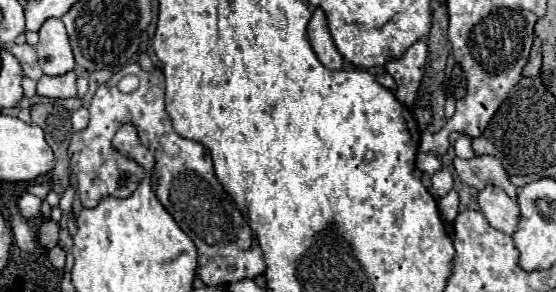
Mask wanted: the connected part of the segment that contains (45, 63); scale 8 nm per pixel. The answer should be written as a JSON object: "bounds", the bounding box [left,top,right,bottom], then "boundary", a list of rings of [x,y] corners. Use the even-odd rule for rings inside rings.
{"bounds":[36,18,74,76],"boundary":[[[48,18],[40,32],[40,40],[36,44],[38,50],[38,62],[44,74],[58,76],[74,70],[74,56],[70,48],[70,40],[66,34],[66,28],[60,18]]]}

